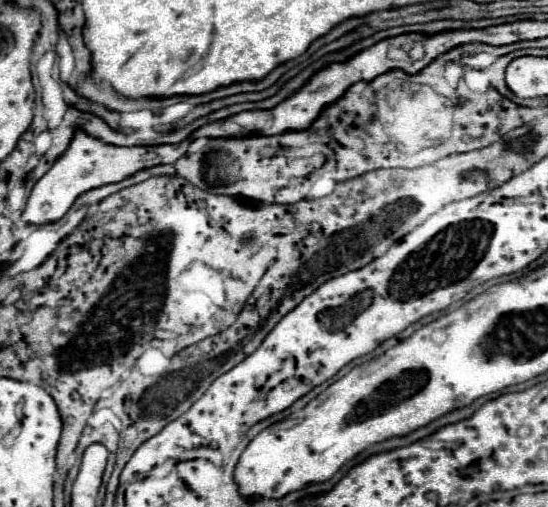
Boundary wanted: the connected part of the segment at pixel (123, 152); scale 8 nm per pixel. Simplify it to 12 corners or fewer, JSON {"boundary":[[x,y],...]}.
{"boundary":[[77,129],[19,225],[57,221],[85,191],[173,163],[173,145],[119,147]]}

